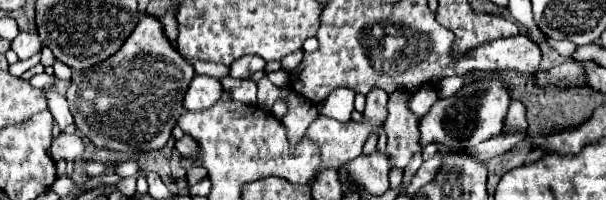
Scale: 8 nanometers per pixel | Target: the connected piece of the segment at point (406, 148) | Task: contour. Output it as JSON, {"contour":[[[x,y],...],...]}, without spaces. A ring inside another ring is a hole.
{"contour":[[[394,92],[388,104],[388,118],[384,124],[388,136],[388,154],[398,168],[406,168],[412,154],[418,150],[418,116],[406,108],[406,100],[412,94]]]}

